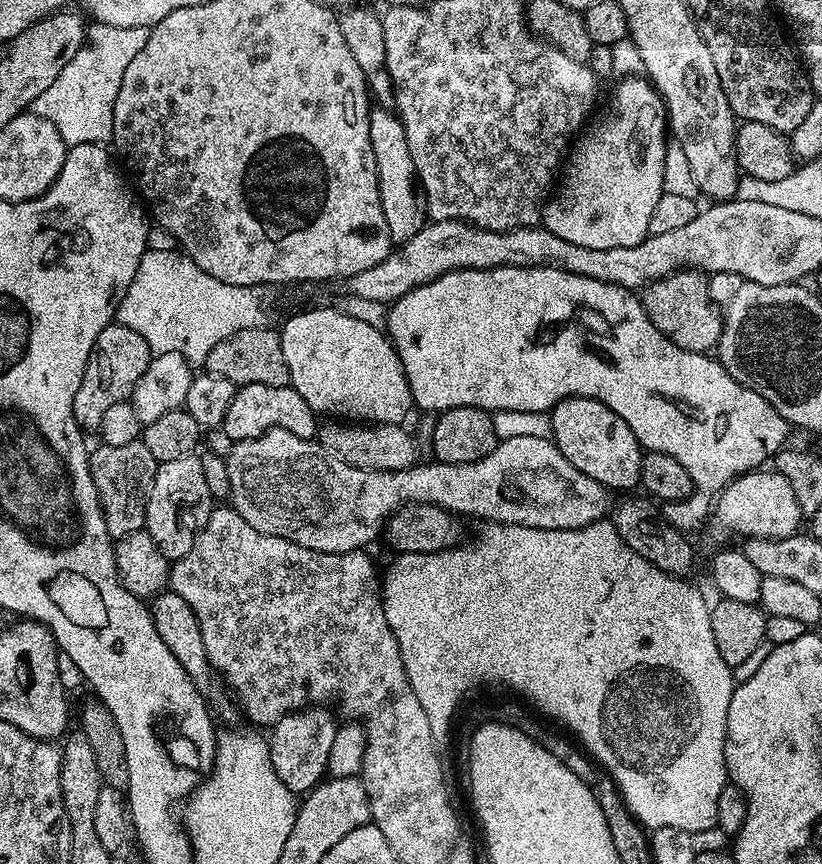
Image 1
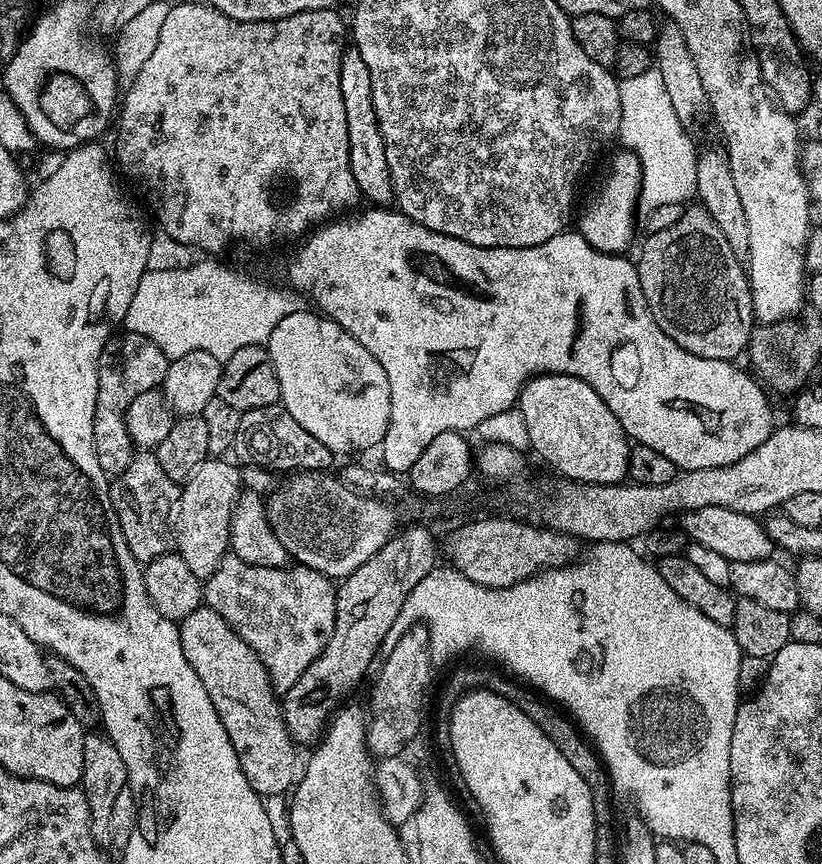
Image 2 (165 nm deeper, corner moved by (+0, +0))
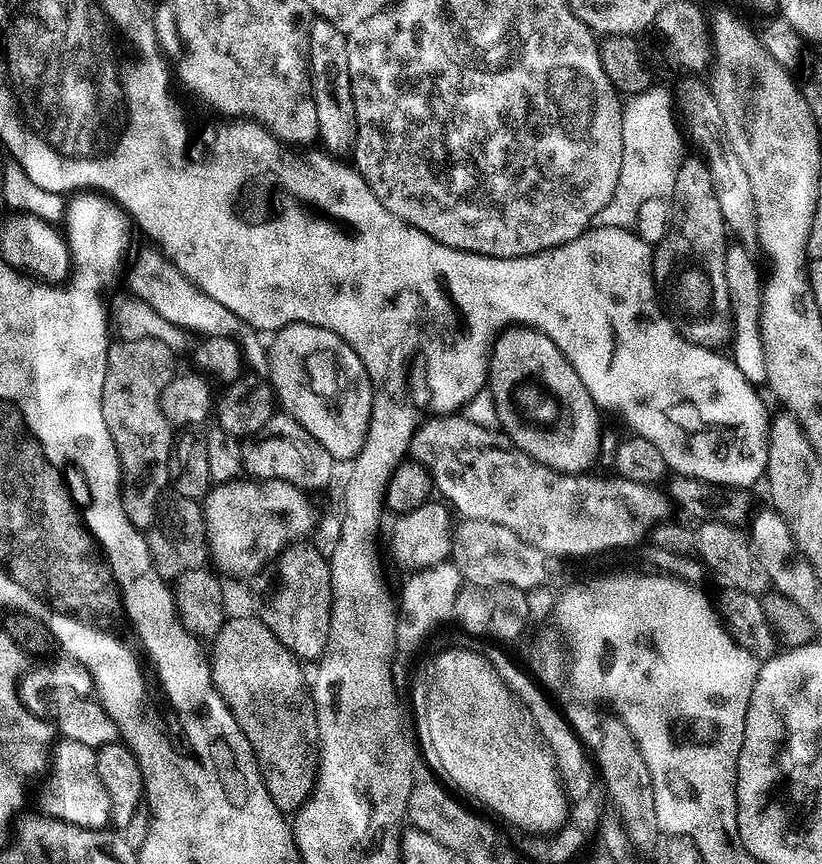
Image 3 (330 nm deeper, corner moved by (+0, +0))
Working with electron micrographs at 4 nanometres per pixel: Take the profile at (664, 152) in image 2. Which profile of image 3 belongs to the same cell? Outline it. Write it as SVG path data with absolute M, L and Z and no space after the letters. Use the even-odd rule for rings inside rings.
M659 86L647 88L623 101L622 114L622 174L612 195L611 211L616 211L617 221L635 221L638 206L649 198L671 197L674 178L678 178L680 165L686 159L686 140L681 135L674 111L674 96Z

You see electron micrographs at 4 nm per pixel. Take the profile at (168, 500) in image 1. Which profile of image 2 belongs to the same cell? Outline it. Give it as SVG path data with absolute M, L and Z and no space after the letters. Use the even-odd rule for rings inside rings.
M224 458L204 460L183 481L178 492L178 503L174 508L174 548L181 558L194 570L200 581L210 574L229 555L230 514L240 497L240 472L235 463L227 464Z

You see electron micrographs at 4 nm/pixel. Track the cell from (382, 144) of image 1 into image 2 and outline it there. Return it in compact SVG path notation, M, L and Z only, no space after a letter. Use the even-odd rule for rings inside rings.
M348 46L340 53L340 69L338 70L338 86L342 90L342 102L346 109L346 134L350 170L354 174L354 182L358 182L361 197L372 206L388 206L393 203L390 170L386 166L386 146L382 146L382 134L378 126L378 118L374 114L374 92L370 90L370 70L362 54L354 46Z

